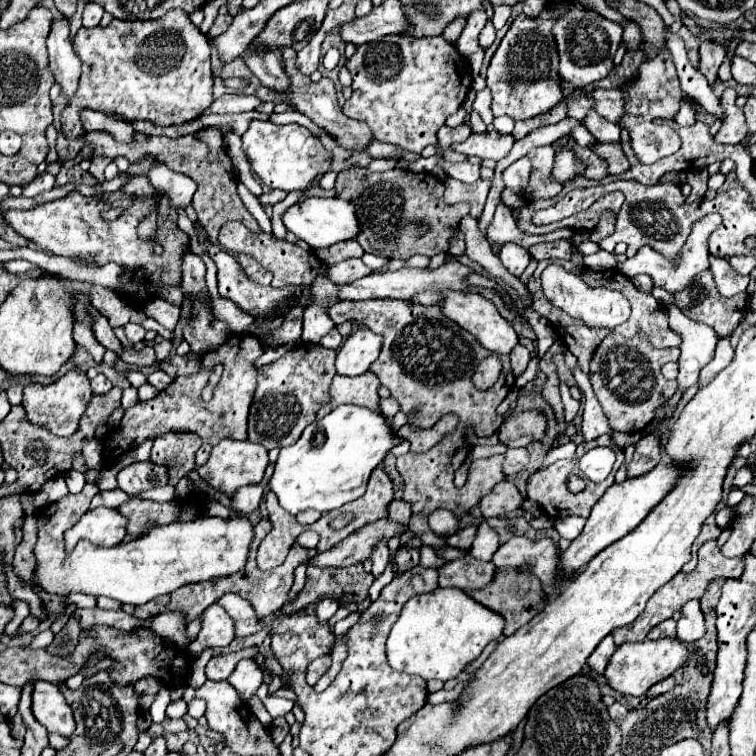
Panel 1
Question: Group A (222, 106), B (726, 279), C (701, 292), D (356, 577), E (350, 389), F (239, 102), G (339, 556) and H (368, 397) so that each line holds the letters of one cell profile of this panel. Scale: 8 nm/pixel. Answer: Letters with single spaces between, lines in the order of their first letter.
A F
B
C
D
E H
G

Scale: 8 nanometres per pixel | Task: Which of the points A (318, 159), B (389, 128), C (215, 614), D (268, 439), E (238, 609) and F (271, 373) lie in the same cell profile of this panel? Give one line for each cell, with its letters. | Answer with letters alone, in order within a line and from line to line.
A
B
C
D F
E

